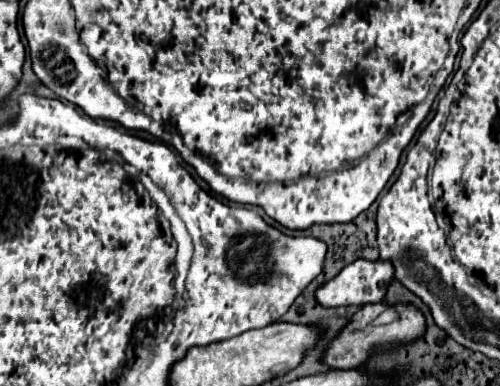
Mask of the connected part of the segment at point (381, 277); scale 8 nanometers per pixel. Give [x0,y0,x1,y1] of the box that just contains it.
[316,259,394,307]

